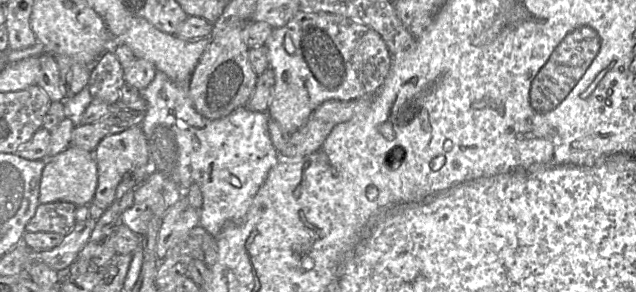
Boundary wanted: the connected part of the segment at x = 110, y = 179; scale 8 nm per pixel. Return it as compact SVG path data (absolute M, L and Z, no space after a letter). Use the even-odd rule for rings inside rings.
M136 125L104 137L94 150L94 158L97 164L97 186L92 202L105 210L114 202L117 186L123 176L137 167L149 165L147 140L141 126Z

